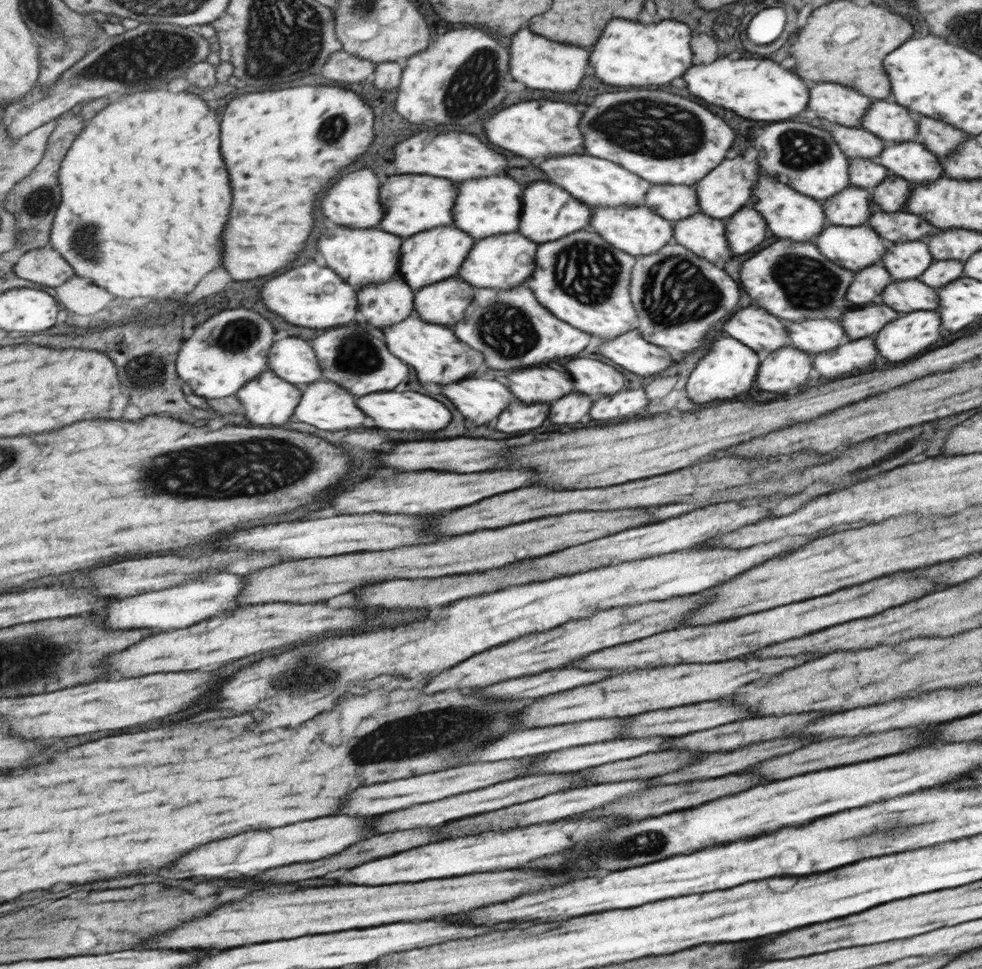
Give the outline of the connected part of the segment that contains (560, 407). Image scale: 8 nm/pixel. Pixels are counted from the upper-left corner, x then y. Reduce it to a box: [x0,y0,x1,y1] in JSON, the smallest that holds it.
[550,394,592,424]

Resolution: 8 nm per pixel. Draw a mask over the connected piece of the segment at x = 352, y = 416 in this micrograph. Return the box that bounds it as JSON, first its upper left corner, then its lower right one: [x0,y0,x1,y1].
[296,380,366,430]

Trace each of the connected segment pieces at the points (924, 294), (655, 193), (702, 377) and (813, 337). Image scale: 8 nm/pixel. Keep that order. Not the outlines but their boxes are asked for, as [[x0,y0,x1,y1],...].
[[880,279,938,312],[644,184,701,221],[686,338,760,404],[786,318,849,356]]

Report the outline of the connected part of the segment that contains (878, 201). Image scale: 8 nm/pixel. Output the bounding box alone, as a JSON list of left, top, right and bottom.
[872,174,917,212]

